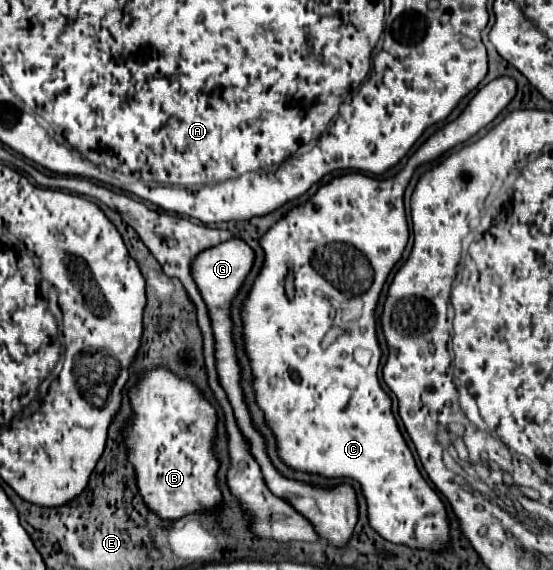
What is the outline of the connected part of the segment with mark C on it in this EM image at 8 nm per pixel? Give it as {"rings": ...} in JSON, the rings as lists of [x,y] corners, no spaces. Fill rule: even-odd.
{"rings":[[[512,77],[492,79],[470,99],[466,109],[454,121],[438,129],[416,149],[416,153],[408,159],[406,167],[398,175],[390,179],[374,179],[362,173],[340,175],[330,183],[326,183],[324,187],[320,187],[318,193],[308,203],[292,209],[284,219],[280,219],[274,227],[270,227],[270,231],[260,239],[260,245],[264,247],[264,253],[266,253],[266,261],[250,291],[250,297],[244,303],[244,339],[246,339],[248,357],[252,361],[252,373],[256,377],[254,379],[256,401],[264,409],[266,421],[278,439],[278,453],[282,461],[296,471],[322,473],[326,477],[360,483],[364,497],[368,501],[370,525],[374,527],[374,531],[378,531],[384,539],[392,543],[404,543],[408,547],[440,551],[450,539],[444,503],[440,501],[438,493],[426,483],[426,479],[420,475],[416,461],[392,415],[392,399],[388,397],[388,393],[382,389],[378,381],[378,363],[382,353],[376,341],[372,311],[376,307],[378,295],[386,283],[388,273],[398,263],[408,243],[404,191],[418,165],[428,163],[440,157],[442,153],[446,153],[448,149],[452,149],[454,145],[468,141],[482,127],[492,123],[496,115],[512,101],[514,95],[516,95],[516,81]],[[358,251],[362,251],[370,259],[370,265],[374,269],[374,281],[370,277],[372,275],[370,269],[366,269],[368,267],[366,257],[360,255]],[[338,289],[346,297],[360,295],[368,289],[364,293],[364,313],[360,315],[360,319],[342,323],[340,315],[342,315],[342,305],[346,303],[346,297]],[[332,329],[334,333],[338,333],[336,339],[326,347],[322,347],[324,337]],[[358,347],[374,349],[374,357],[366,367],[354,361],[354,351]]]}

